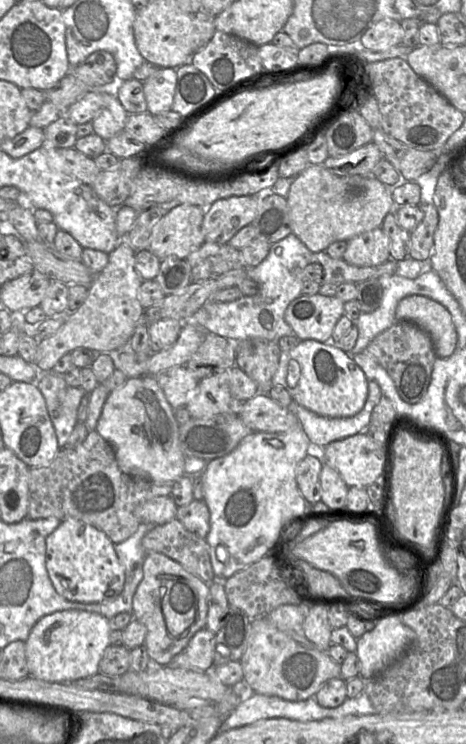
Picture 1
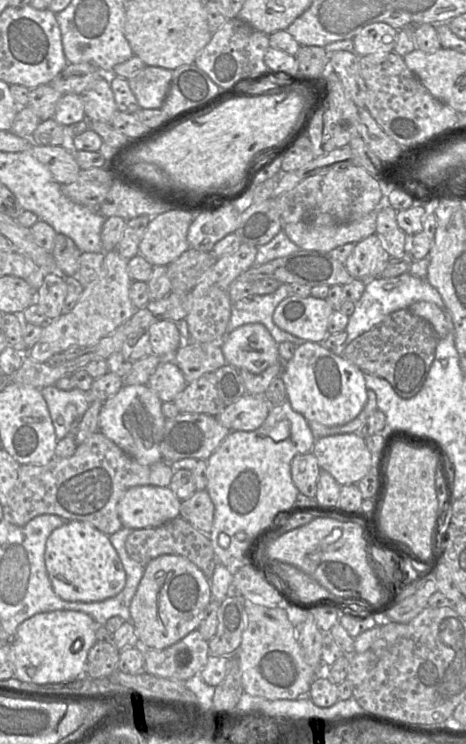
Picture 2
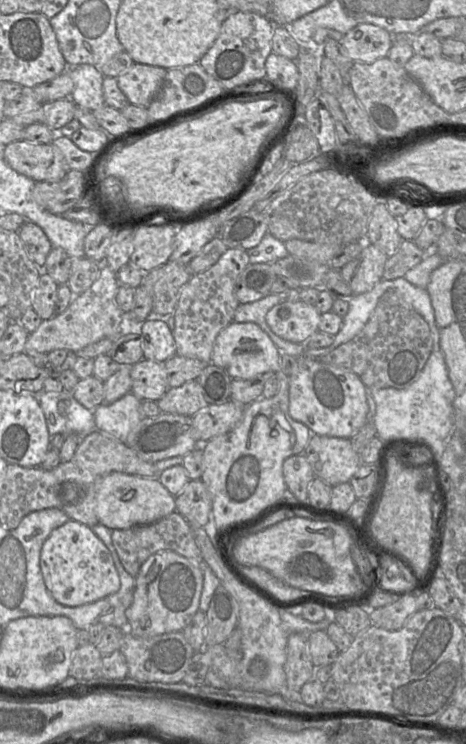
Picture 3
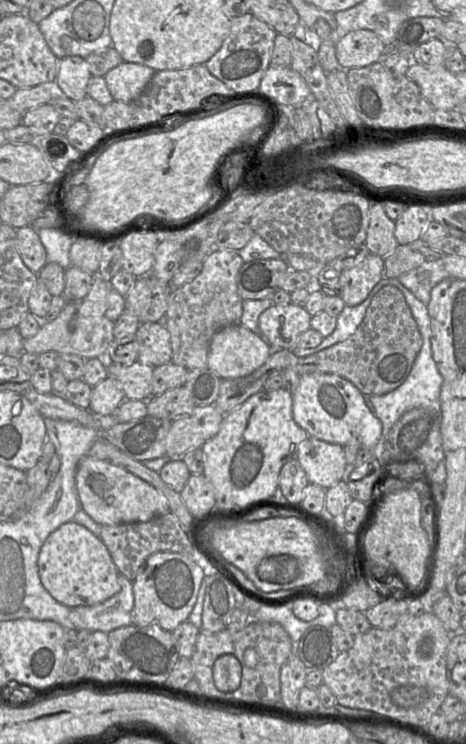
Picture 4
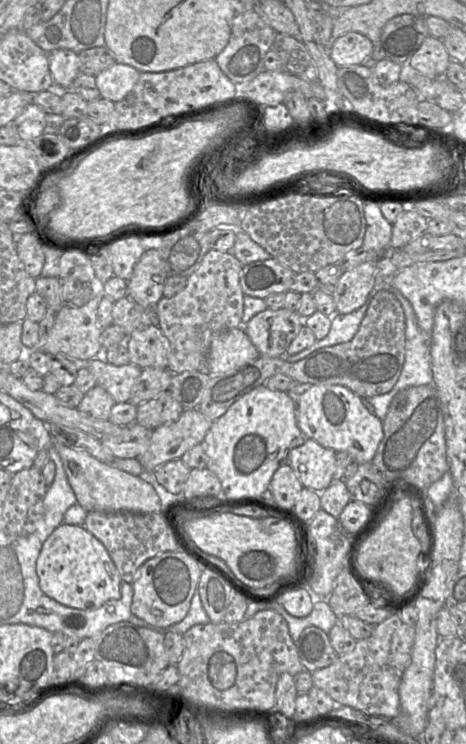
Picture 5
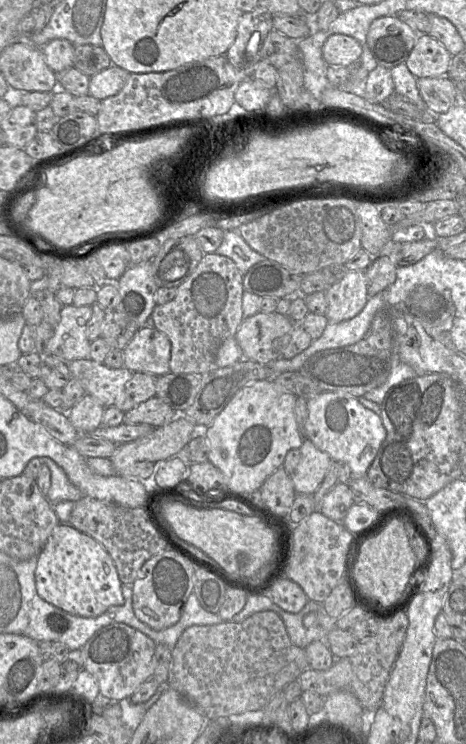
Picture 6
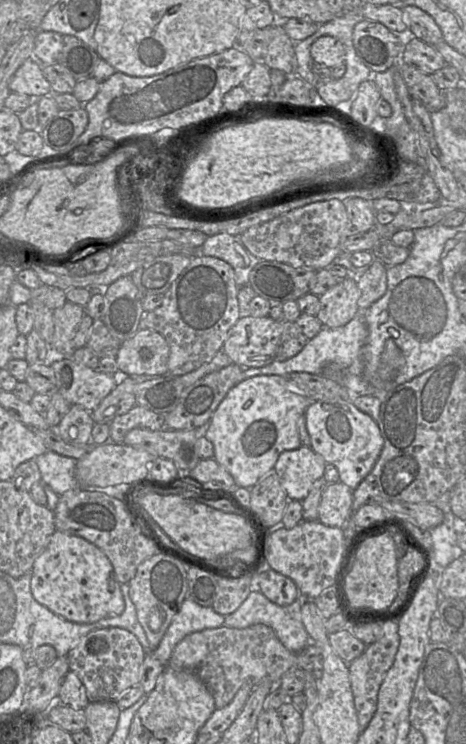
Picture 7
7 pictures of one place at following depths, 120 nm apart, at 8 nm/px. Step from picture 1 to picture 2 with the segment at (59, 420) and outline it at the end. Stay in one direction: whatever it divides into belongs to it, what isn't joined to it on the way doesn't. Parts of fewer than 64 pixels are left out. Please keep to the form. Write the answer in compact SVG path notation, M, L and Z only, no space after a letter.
M55 385L42 388L41 393L47 403L56 437L62 440L69 433L72 423L89 408L88 395L77 388L64 391Z

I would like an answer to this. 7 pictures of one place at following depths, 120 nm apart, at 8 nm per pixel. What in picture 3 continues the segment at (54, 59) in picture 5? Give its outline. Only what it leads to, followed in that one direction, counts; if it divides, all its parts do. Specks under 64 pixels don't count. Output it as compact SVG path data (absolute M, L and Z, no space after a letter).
M91 64L68 68L75 85L70 98L76 106L95 111L106 105L102 86L104 75L99 68Z

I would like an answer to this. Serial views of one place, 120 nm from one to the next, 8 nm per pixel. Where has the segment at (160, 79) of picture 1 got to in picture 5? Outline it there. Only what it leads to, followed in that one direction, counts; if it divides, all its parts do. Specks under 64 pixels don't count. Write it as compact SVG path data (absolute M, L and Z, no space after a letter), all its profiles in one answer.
M115 63L95 76L102 98L114 103L124 99L137 83L140 71L136 68Z

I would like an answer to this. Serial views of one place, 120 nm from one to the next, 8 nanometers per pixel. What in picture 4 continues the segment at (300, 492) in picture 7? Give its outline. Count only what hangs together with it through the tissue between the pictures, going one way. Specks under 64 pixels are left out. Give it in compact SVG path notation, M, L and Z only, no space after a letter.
M308 437L299 445L297 459L309 483L324 489L344 479L349 467L343 446L314 437Z

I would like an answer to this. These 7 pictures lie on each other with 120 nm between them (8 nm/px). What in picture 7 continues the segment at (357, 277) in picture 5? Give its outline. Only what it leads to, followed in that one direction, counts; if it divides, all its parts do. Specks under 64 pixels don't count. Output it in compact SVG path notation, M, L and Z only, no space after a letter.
M346 277L322 294L317 318L323 327L337 328L350 322L359 310L361 291L355 279Z

